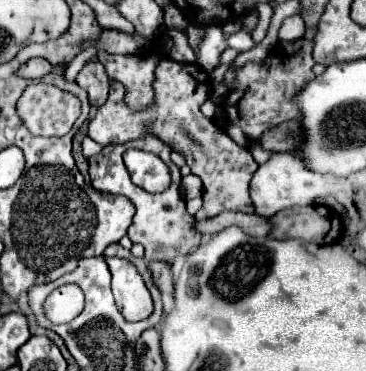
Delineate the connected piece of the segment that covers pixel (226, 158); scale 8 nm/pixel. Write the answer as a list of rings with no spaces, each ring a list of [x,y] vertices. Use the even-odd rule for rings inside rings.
[[[164,59],[156,67],[156,83],[154,83],[154,105],[144,111],[132,111],[126,101],[126,89],[120,83],[110,83],[108,101],[98,109],[96,117],[88,125],[88,137],[100,145],[120,145],[132,139],[140,139],[146,133],[154,133],[160,141],[178,152],[184,152],[186,165],[194,175],[198,175],[204,183],[204,203],[198,211],[198,219],[214,217],[222,211],[242,211],[254,213],[254,205],[248,193],[250,179],[258,169],[258,163],[252,159],[246,147],[236,145],[222,129],[214,125],[214,121],[206,119],[200,113],[200,105],[208,99],[210,93],[210,75],[200,69],[200,65],[180,65],[176,61]]]

